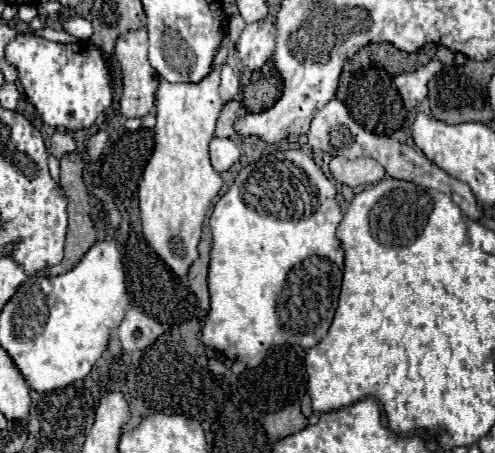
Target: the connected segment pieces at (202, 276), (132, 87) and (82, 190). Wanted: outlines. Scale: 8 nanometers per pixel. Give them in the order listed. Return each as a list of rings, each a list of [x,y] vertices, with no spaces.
[[[202,240],[198,244],[198,252],[200,256],[194,260],[192,268],[188,270],[188,282],[190,282],[190,290],[196,294],[198,304],[204,310],[210,310],[210,296],[208,296],[208,262],[210,262],[210,240]]]
[[[146,28],[128,32],[118,38],[116,50],[114,50],[116,60],[120,62],[122,70],[122,96],[120,96],[120,112],[126,118],[144,118],[154,110],[154,92],[158,88],[158,74],[156,70],[148,64],[148,34]]]
[[[78,152],[62,156],[62,160],[60,160],[60,186],[66,194],[66,200],[68,200],[68,234],[66,234],[66,246],[64,246],[64,260],[50,268],[50,276],[58,276],[58,274],[72,270],[82,260],[82,256],[92,248],[92,244],[96,244],[96,240],[98,240],[96,228],[94,228],[94,212],[96,210],[94,210],[94,204],[90,200],[88,188],[84,184],[84,160]]]

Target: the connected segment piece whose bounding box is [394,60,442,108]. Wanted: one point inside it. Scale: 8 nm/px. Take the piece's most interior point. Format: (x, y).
(413, 87)

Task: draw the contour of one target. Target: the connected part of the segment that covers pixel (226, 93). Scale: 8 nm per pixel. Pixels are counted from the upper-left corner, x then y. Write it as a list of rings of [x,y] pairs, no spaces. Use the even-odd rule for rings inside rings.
[[[230,64],[222,66],[222,80],[220,80],[220,98],[222,102],[232,100],[240,92],[240,78]]]

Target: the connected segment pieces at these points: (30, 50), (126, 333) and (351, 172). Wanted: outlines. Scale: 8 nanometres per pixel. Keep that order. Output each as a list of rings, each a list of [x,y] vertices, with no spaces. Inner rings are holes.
[[[18,34],[6,48],[6,58],[18,68],[20,86],[42,116],[42,120],[56,128],[88,130],[98,116],[112,104],[114,84],[102,52],[82,40],[76,44],[56,44],[40,36]]]
[[[130,308],[116,332],[124,352],[134,352],[148,348],[164,330],[152,316],[148,316],[140,308]]]
[[[334,156],[330,160],[330,172],[340,184],[346,184],[350,188],[362,184],[376,184],[382,176],[386,176],[384,168],[372,158],[346,160],[344,156]]]

